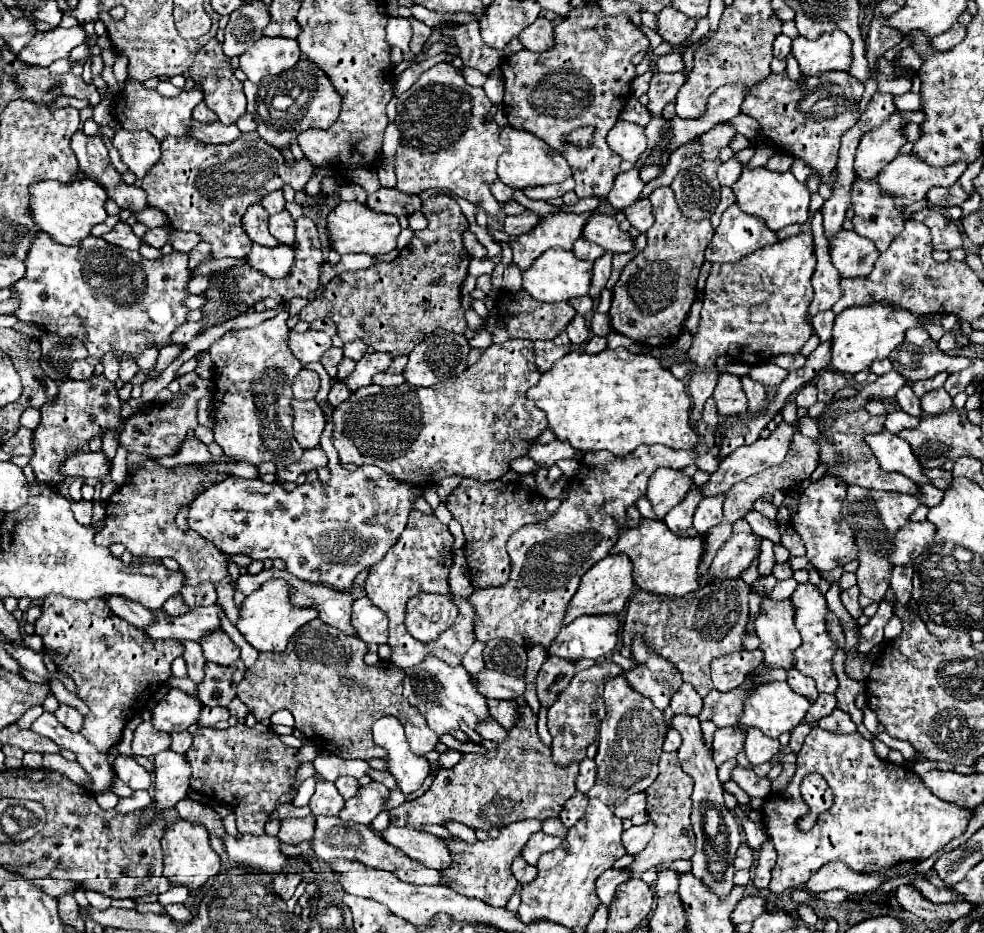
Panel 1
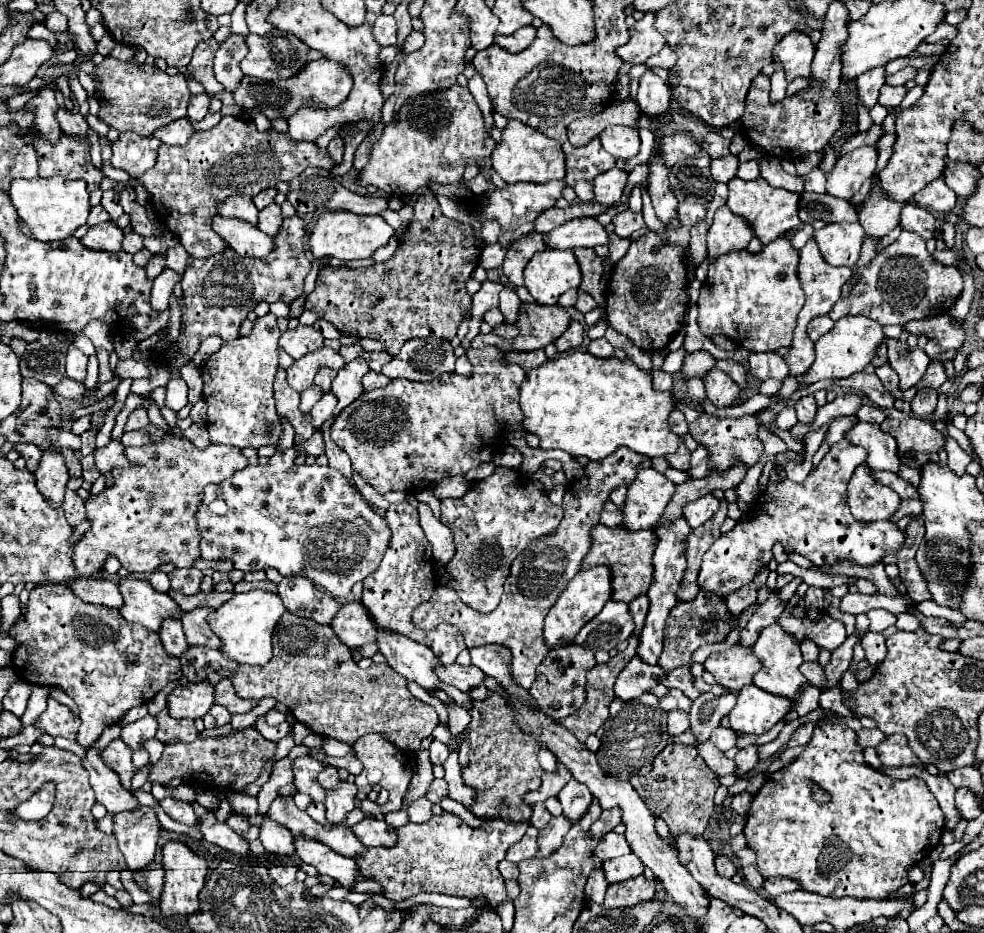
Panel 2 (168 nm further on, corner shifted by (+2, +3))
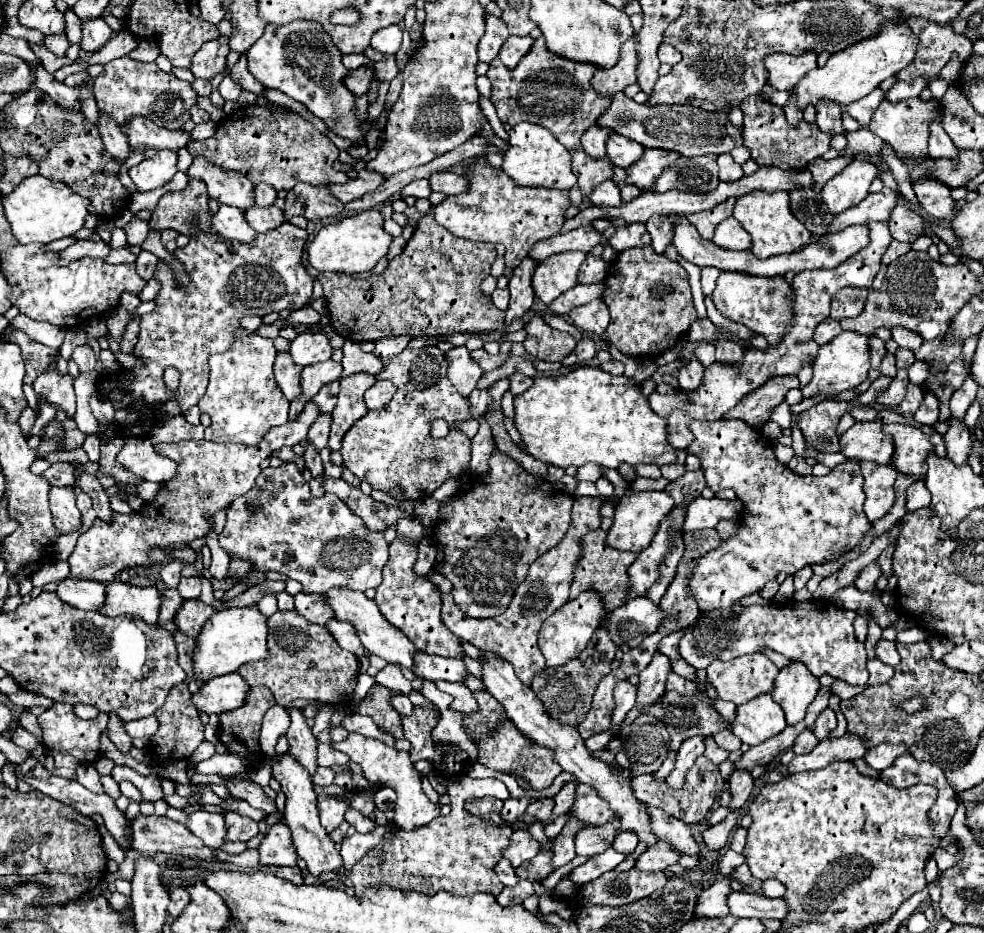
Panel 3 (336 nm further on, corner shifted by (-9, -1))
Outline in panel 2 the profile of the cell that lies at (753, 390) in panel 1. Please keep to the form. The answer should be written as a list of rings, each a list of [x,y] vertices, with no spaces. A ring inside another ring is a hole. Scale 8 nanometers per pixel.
[[[718,359],[716,367],[718,367],[718,369],[722,369],[724,373],[728,373],[728,375],[738,383],[738,387],[740,387],[740,389],[746,389],[746,387],[748,387],[748,373],[746,373],[746,369],[744,369],[744,365],[742,365],[742,363]]]

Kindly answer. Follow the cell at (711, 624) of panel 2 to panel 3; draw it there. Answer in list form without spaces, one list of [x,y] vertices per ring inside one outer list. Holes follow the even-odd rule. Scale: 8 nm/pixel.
[[[681,631],[677,633],[669,633],[667,637],[663,637],[661,641],[659,641],[659,645],[657,645],[657,651],[661,653],[661,655],[667,655],[669,659],[681,659],[679,657],[679,651],[677,651],[677,645],[679,645],[679,639],[681,639]]]

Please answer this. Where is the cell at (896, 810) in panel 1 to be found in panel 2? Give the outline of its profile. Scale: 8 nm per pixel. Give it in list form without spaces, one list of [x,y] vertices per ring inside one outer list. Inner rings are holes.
[[[818,723],[814,727],[814,735],[810,739],[810,743],[806,745],[806,749],[798,755],[798,759],[788,765],[782,767],[780,771],[772,773],[766,783],[762,785],[762,789],[756,793],[756,797],[752,799],[752,807],[748,811],[748,819],[746,819],[746,827],[744,827],[744,835],[748,841],[748,847],[756,849],[758,853],[758,869],[760,873],[768,879],[768,877],[790,877],[790,879],[798,879],[802,883],[802,889],[806,891],[814,891],[820,895],[830,895],[830,897],[856,897],[856,899],[886,899],[894,889],[898,889],[900,885],[906,883],[906,873],[912,865],[920,863],[922,859],[928,857],[928,853],[940,843],[944,831],[944,817],[942,817],[942,809],[938,805],[938,801],[934,801],[934,795],[926,789],[926,783],[920,779],[908,779],[908,781],[898,781],[888,777],[886,773],[872,769],[866,761],[864,761],[864,753],[862,747],[858,743],[858,733],[852,731],[850,727],[842,725],[842,723]],[[804,775],[808,775],[808,779],[812,779],[814,783],[818,783],[822,789],[826,789],[832,795],[832,801],[828,805],[818,805],[812,801],[810,797],[810,789],[804,789]]]

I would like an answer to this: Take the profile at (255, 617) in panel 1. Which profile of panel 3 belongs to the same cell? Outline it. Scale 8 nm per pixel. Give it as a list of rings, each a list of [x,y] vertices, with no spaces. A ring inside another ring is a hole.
[[[241,607],[241,609],[225,609],[213,613],[209,621],[201,627],[199,637],[195,639],[193,651],[193,671],[201,683],[207,683],[213,677],[235,673],[243,663],[259,661],[269,655],[267,651],[267,617],[263,617],[257,607]]]

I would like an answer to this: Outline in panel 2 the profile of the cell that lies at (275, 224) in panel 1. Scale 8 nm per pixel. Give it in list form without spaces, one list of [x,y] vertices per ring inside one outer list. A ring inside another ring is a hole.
[[[272,203],[272,205],[268,205],[266,209],[260,211],[260,215],[258,215],[258,229],[260,231],[264,231],[270,237],[276,237],[280,227],[282,227],[282,211],[280,211],[280,205]]]

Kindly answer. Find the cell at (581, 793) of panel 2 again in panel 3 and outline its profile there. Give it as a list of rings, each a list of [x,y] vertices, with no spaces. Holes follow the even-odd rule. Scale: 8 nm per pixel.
[[[569,819],[569,823],[563,827],[563,831],[553,841],[553,869],[559,869],[561,865],[569,863],[575,857],[575,833],[583,829],[583,825],[577,819]]]

